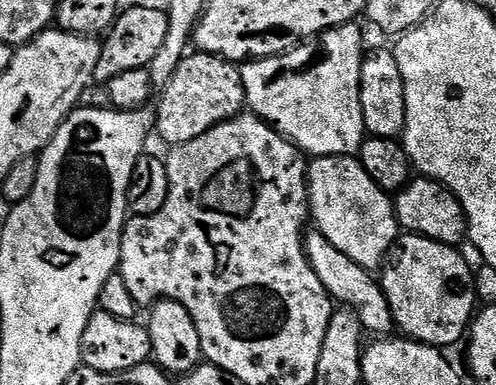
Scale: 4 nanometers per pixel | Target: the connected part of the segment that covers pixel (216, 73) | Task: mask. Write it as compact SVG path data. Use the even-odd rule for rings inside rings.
M199 52L189 53L178 64L178 68L172 71L170 84L166 84L159 91L160 103L154 106L154 130L165 142L165 147L175 148L210 132L218 124L228 122L245 109L246 99L244 96L244 85L240 75L240 66L220 58L217 54L201 54Z

